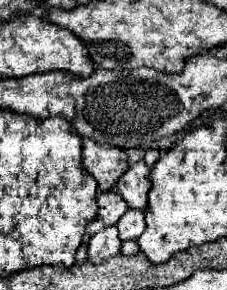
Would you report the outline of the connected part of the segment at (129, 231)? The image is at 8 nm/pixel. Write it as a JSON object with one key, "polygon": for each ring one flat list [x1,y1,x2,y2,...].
{"polygon":[[127,210,121,220,117,222,119,238,125,240,137,240,145,230,145,214,141,210]]}

